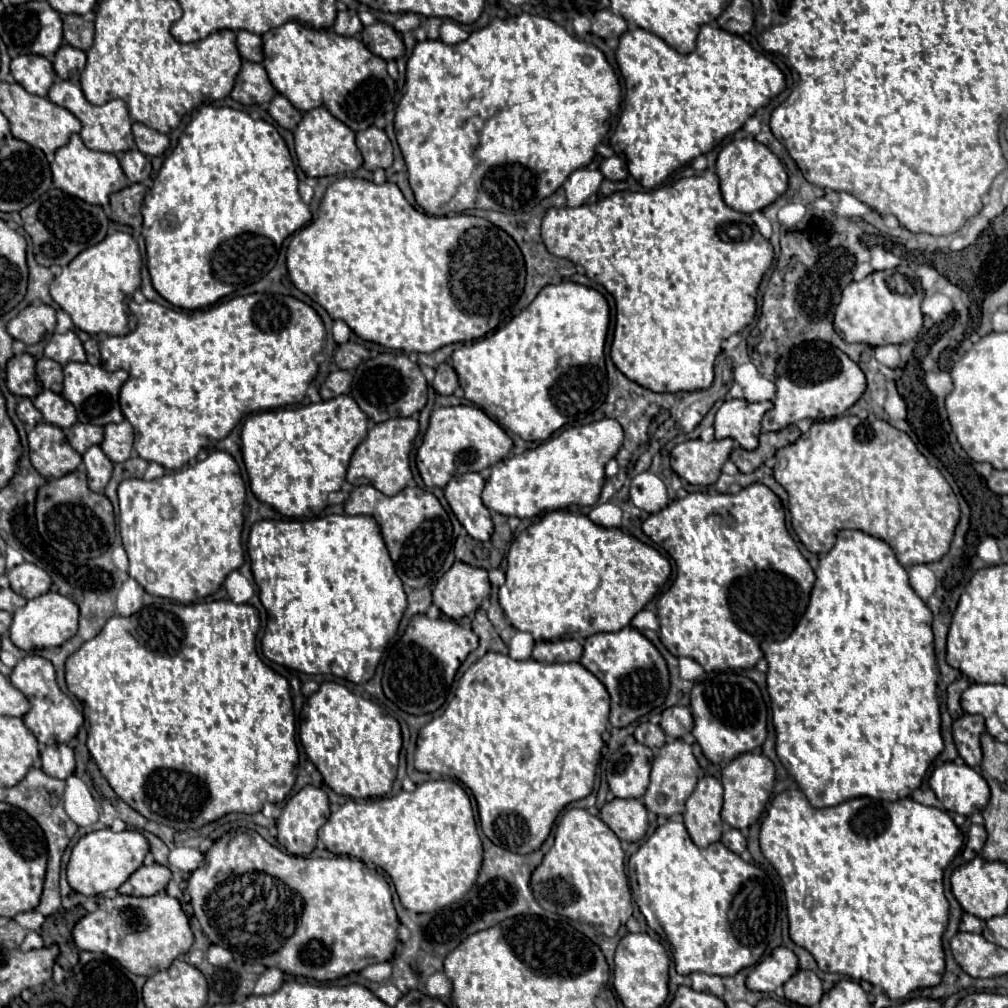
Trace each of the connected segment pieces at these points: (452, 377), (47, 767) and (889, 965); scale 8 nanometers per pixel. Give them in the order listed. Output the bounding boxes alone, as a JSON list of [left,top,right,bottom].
[[433,362,459,394],[41,744,75,780],[759,788,963,1000]]

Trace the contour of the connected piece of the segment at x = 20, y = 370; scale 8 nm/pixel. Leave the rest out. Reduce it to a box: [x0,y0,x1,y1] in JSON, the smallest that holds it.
[7,354,39,398]

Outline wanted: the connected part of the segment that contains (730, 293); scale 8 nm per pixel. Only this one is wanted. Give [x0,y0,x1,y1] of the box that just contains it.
[541,166,773,392]

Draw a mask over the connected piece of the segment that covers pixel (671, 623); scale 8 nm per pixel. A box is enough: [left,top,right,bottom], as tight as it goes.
[643,484,815,672]

